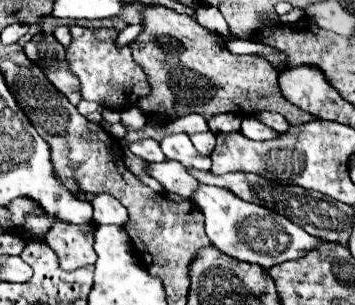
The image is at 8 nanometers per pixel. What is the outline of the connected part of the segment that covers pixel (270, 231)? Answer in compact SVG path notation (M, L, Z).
M199 185L199 189L193 193L191 201L197 205L197 209L205 215L205 231L211 243L223 251L229 257L235 257L239 261L257 263L263 269L269 269L277 263L283 263L283 243L317 243L317 237L307 235L301 227L293 225L283 215L263 207L245 203L243 199L237 199L231 191L225 191L221 187L209 187Z

